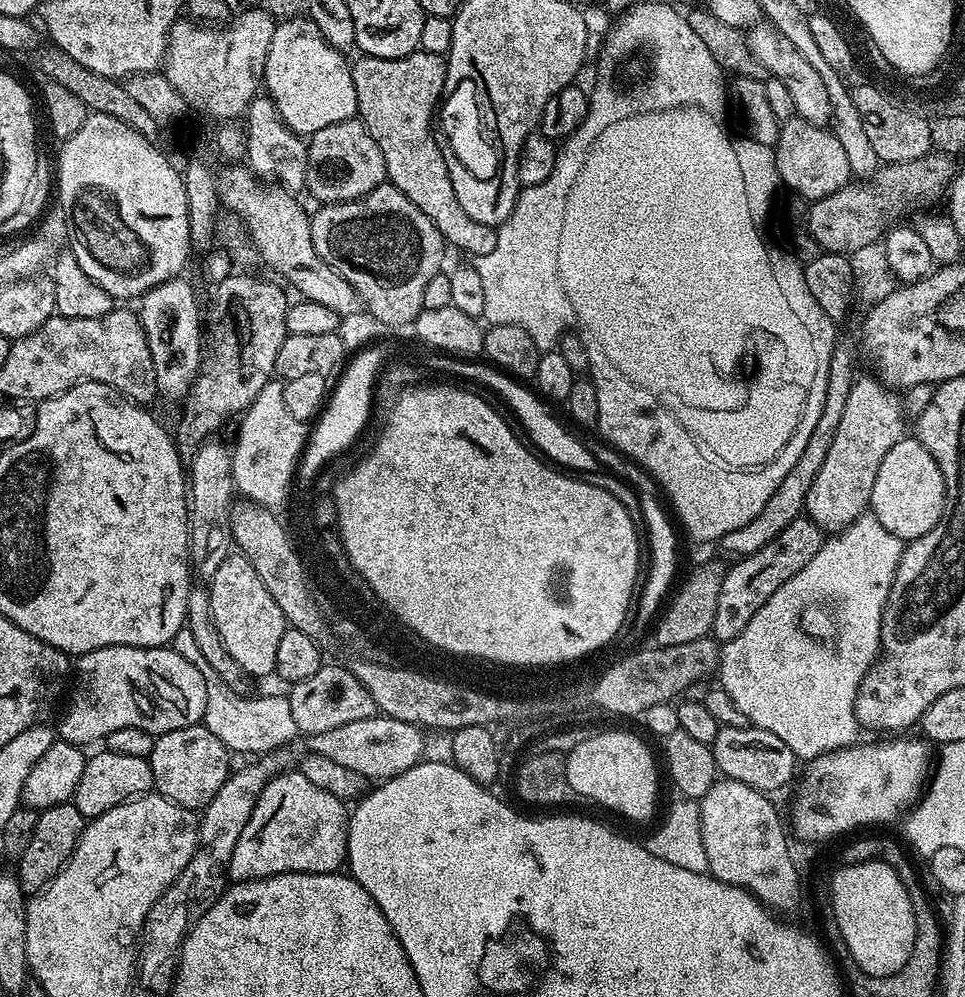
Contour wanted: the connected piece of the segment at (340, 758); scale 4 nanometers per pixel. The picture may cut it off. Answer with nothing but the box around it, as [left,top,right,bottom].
[305,714,424,782]

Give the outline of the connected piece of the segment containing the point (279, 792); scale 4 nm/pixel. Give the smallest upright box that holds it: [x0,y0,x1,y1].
[232,770,350,875]

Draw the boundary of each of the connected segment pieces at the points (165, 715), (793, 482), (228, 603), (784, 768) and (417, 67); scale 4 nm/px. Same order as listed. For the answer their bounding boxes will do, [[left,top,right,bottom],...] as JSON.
[[58,646,206,746],[722,346,854,554],[207,554,286,677],[710,725,798,794],[351,50,497,258]]

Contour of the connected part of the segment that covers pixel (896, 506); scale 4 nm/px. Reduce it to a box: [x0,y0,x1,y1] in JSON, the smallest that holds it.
[870,439,946,542]

